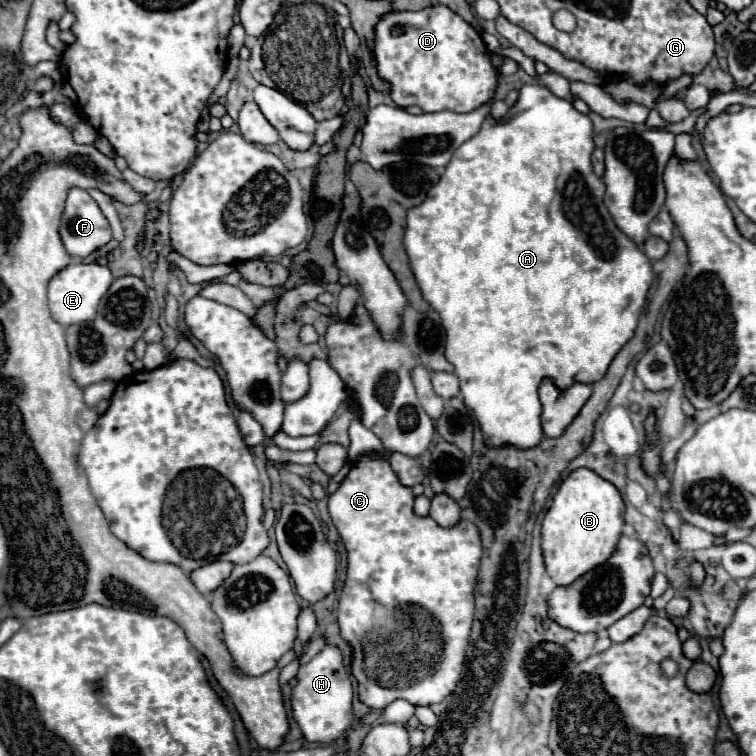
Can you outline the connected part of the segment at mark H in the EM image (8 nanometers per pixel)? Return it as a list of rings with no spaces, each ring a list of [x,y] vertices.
[[[326,645],[307,665],[299,667],[297,685],[291,691],[293,719],[307,741],[335,743],[337,737],[351,727],[351,699],[353,687],[343,667],[343,655],[339,648]]]

